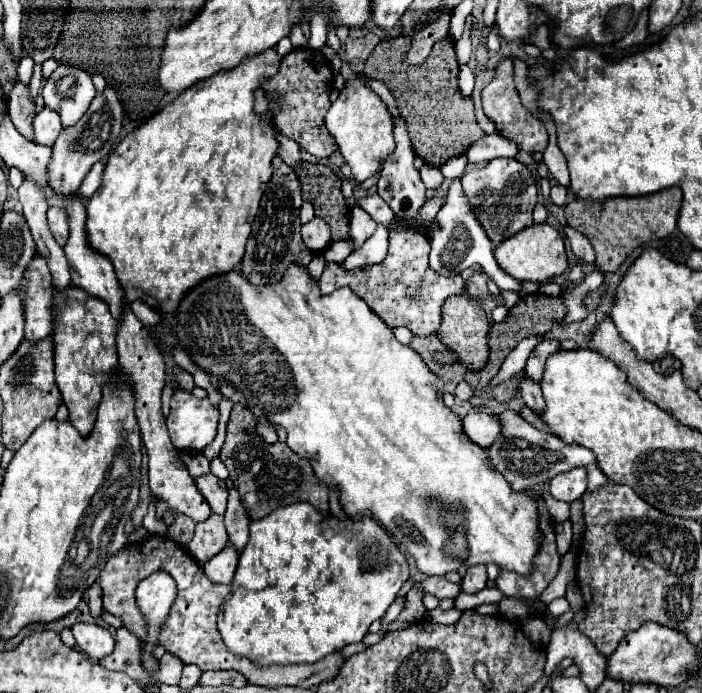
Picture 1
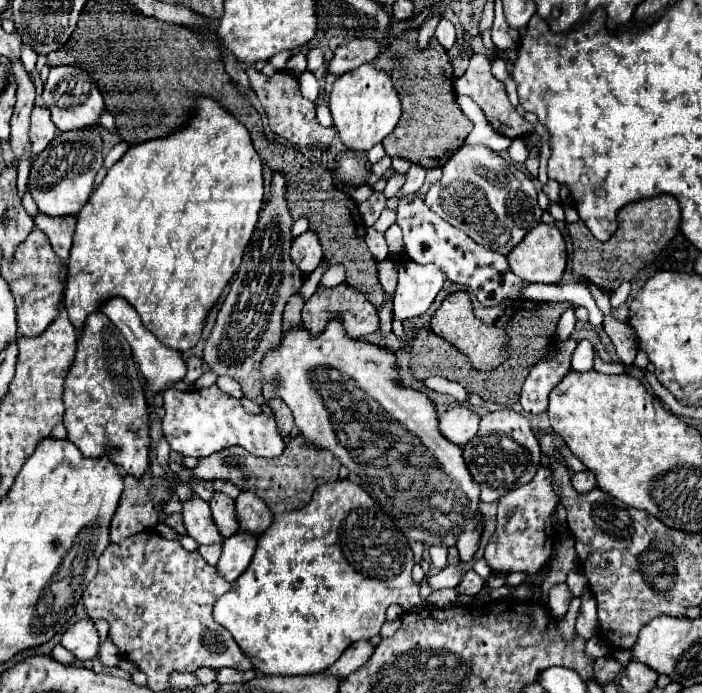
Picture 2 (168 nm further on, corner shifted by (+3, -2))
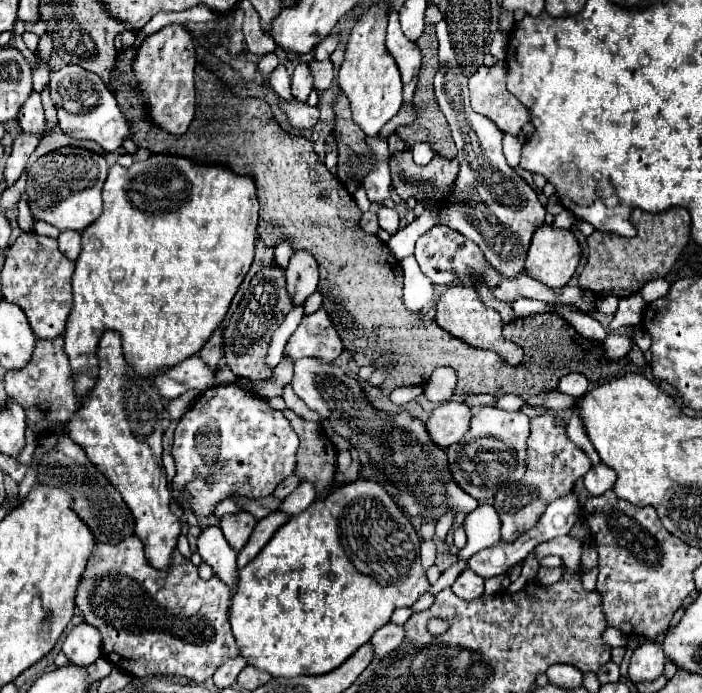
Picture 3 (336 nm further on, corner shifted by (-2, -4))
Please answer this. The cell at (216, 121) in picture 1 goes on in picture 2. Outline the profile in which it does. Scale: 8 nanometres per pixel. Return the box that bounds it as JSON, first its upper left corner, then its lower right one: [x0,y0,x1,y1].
[65,98,265,352]

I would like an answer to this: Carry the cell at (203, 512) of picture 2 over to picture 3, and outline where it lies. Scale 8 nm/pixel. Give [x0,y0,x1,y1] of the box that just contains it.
[198,526,238,590]

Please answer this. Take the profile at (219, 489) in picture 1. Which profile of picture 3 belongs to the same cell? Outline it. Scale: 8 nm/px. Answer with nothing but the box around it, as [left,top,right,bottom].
[220,512,256,552]

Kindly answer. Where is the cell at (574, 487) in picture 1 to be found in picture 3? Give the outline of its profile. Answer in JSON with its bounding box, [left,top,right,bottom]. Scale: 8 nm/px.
[584,464,616,496]

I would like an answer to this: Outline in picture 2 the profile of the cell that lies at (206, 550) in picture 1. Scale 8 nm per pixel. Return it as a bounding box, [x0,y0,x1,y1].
[199,544,221,564]

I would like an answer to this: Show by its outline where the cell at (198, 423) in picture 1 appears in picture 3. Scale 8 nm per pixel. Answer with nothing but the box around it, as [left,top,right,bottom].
[172,384,298,516]

